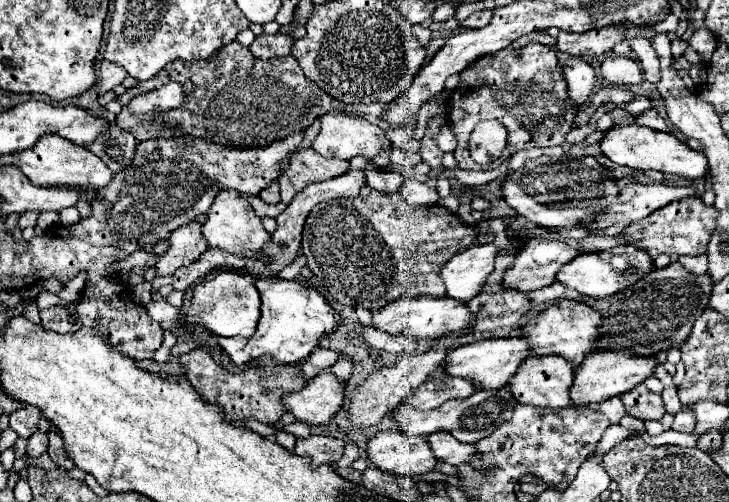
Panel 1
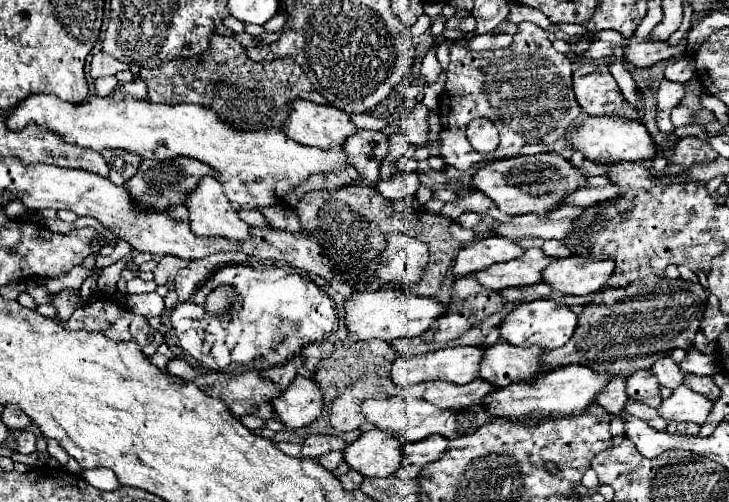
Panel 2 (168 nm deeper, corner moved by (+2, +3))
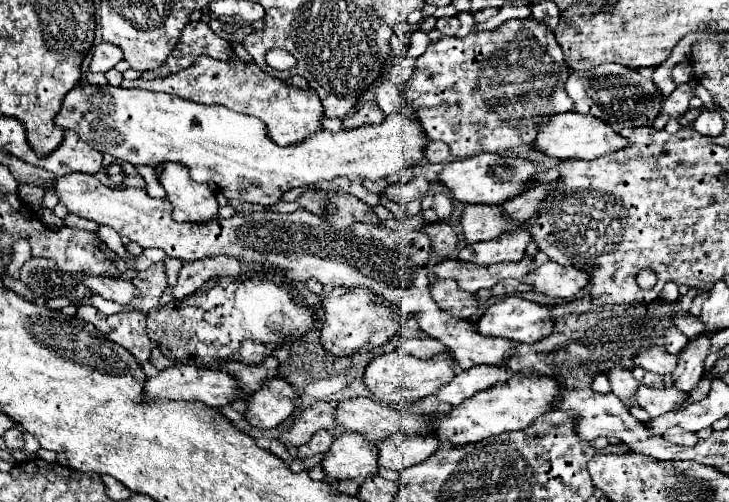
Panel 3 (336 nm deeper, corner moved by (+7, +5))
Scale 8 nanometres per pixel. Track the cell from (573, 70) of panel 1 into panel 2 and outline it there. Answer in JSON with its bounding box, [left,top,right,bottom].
[574,65,624,115]

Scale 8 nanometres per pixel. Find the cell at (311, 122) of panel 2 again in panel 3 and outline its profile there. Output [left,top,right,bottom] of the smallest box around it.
[123,55,323,145]

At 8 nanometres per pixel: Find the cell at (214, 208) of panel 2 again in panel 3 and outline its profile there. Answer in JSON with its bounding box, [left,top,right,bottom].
[159,163,219,223]

